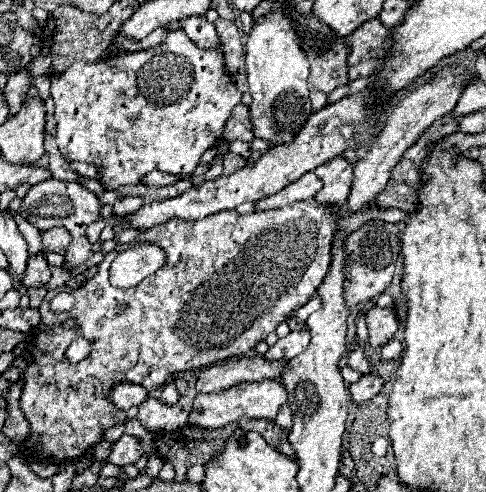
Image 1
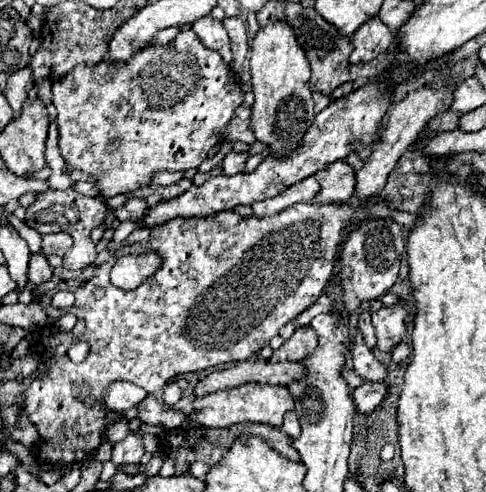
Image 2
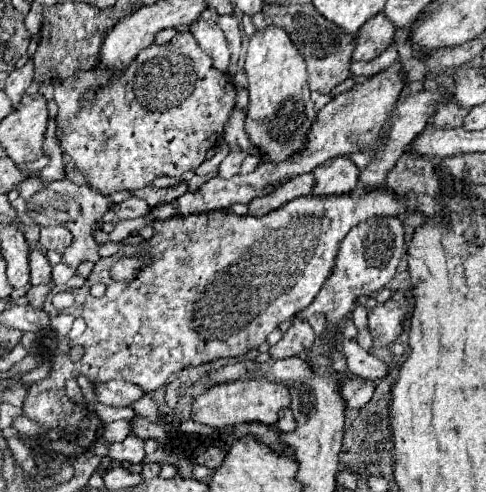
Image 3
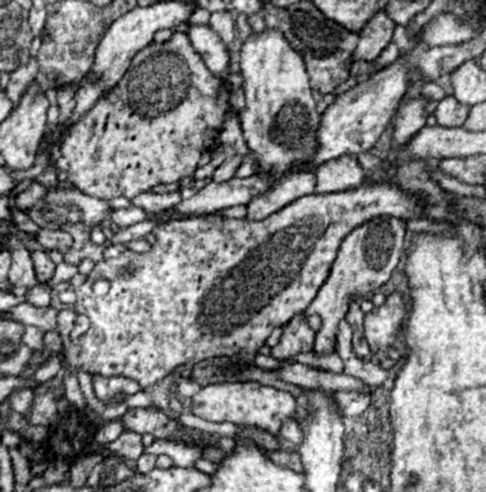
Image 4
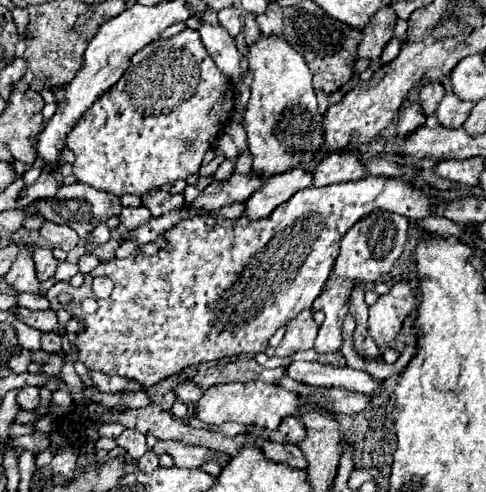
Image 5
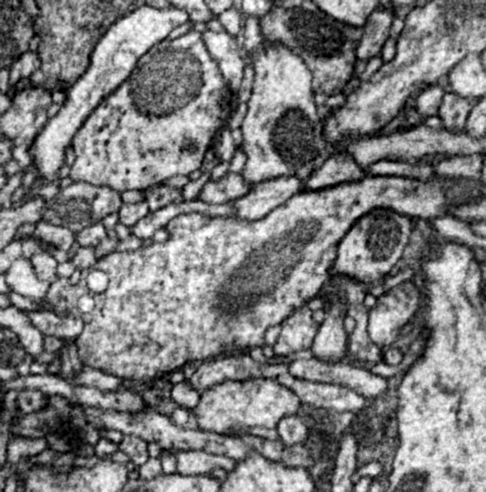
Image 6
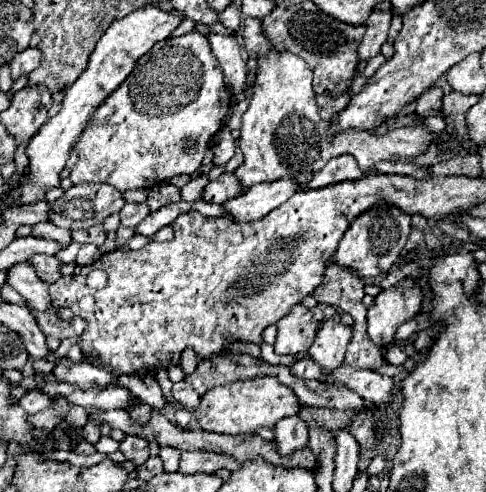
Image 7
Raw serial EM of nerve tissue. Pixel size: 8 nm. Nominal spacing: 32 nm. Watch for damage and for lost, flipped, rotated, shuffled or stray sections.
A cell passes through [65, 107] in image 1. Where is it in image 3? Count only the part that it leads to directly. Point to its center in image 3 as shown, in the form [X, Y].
[159, 120]

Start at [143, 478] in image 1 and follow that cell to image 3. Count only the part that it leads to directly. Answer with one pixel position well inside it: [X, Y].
[120, 478]

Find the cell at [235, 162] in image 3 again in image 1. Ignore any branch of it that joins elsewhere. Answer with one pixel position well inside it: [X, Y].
[231, 162]

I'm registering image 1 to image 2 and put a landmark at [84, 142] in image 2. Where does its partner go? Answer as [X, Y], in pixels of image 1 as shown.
[82, 136]

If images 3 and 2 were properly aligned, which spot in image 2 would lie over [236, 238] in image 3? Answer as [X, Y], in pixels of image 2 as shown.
[237, 241]

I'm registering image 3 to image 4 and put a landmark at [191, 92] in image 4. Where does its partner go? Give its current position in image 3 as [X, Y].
[198, 90]

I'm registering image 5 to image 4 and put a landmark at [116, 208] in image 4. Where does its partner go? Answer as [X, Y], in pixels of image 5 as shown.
[122, 205]

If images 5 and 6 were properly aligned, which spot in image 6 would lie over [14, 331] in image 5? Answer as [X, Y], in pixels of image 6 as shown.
[13, 332]

